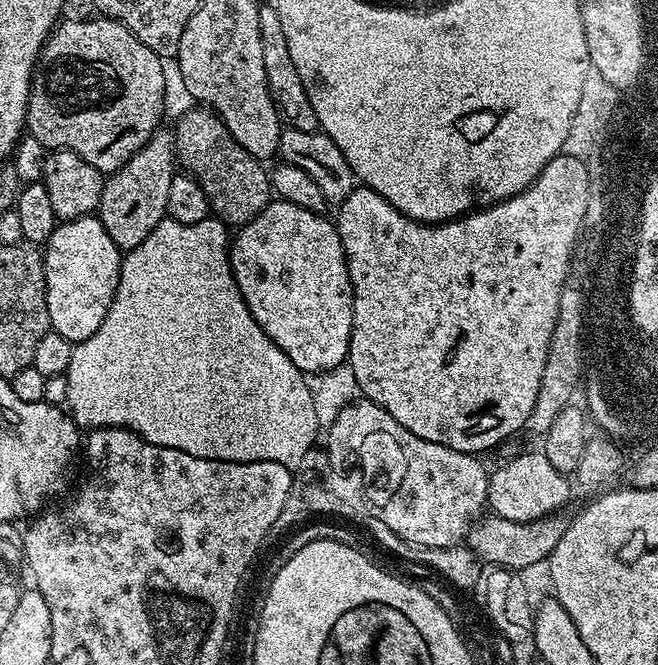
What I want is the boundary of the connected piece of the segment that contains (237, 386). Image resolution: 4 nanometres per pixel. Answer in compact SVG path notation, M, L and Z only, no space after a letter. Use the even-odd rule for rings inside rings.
M209 218L202 222L183 224L170 219L162 219L150 234L138 246L127 249L120 262L118 290L114 294L114 302L110 302L110 310L106 318L102 318L102 326L90 338L79 341L70 354L70 366L67 370L68 398L67 411L81 429L94 428L128 428L137 432L146 442L166 446L174 450L182 450L186 454L194 454L207 460L233 460L234 462L278 462L295 466L317 443L314 407L311 401L311 390L305 373L300 371L271 338L258 326L254 314L246 306L242 294L232 277L232 266L228 263L230 251L230 232L223 220Z

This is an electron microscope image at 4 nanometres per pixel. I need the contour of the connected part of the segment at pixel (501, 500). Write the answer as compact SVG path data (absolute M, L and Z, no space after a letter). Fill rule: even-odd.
M543 451L524 452L521 456L506 461L497 472L493 471L489 475L487 507L495 515L511 520L537 520L543 516L551 516L559 513L563 509L560 507L568 500L568 480L569 477L565 473L554 470L554 466L550 466L550 458L546 458Z

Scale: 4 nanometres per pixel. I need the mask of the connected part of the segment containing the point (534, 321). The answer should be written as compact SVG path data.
M567 154L554 157L538 179L514 198L503 200L501 204L489 204L483 210L473 210L467 216L447 220L445 224L421 224L419 220L412 220L390 206L390 202L386 202L386 198L382 198L382 194L372 188L353 188L352 193L338 205L337 212L340 213L334 216L334 223L344 247L344 256L348 260L352 283L352 333L346 364L353 370L359 391L386 410L394 422L406 426L410 434L418 434L418 438L426 438L426 442L438 442L438 446L446 446L450 450L481 454L487 448L502 443L507 436L514 435L519 428L523 429L538 398L542 370L546 366L546 354L554 334L571 254L584 227L587 200L586 166L580 157Z

